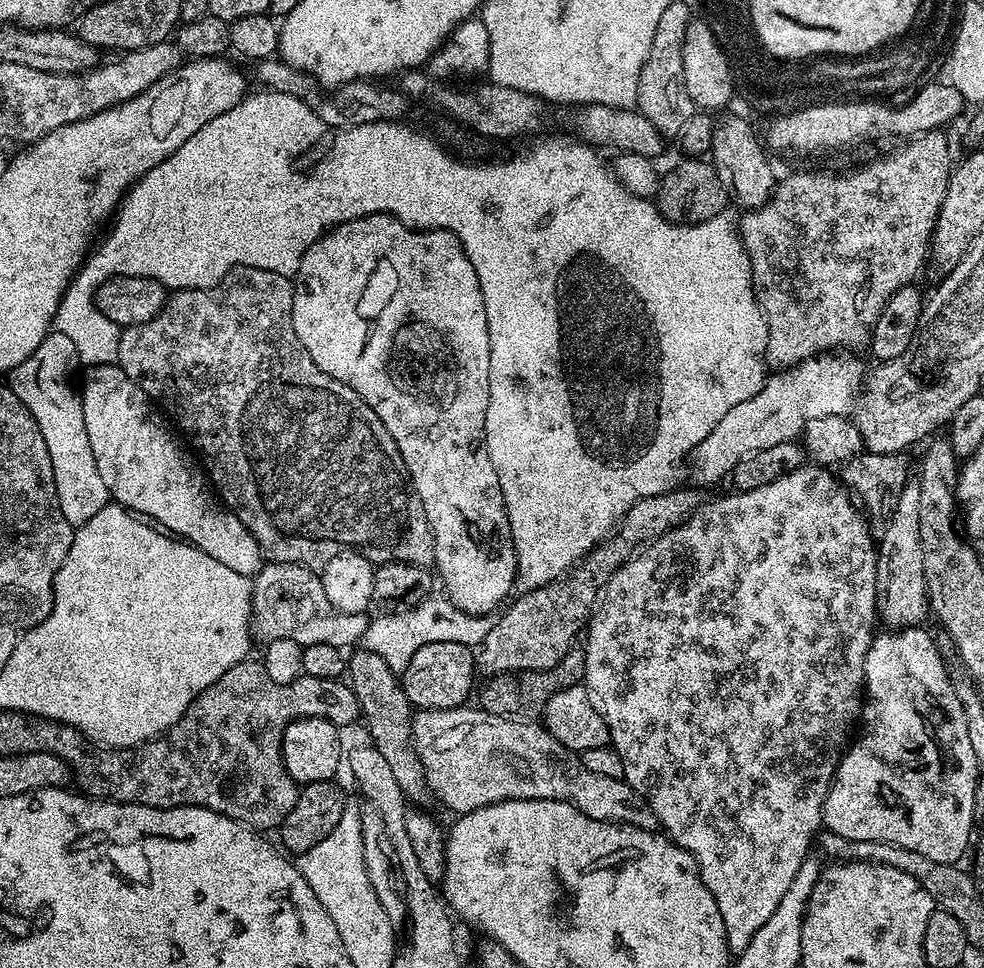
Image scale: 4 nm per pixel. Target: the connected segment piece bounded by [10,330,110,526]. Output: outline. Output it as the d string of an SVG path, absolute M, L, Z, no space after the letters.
M55 330L10 373L12 395L20 399L21 404L38 422L42 438L46 438L46 450L50 454L50 466L54 466L54 486L58 494L58 506L73 526L79 526L94 518L110 502L106 482L98 474L98 462L90 450L90 438L86 438L86 418L82 414L80 392L72 385L72 375L76 372L78 357L74 342L66 334Z

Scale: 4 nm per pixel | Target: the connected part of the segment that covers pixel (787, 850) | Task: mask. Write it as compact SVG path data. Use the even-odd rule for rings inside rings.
M805 466L793 472L788 472L784 476L779 476L774 482L763 484L760 491L754 492L752 495L726 500L723 503L712 505L710 508L700 505L683 524L677 525L676 528L661 534L647 546L641 547L635 555L628 558L607 577L595 611L587 623L586 636L588 634L588 641L583 641L582 644L585 650L583 685L592 693L596 708L600 711L601 716L604 717L608 727L608 739L611 747L624 760L625 772L623 779L636 793L644 797L644 800L650 806L650 810L658 818L660 828L666 833L668 839L676 847L691 854L692 861L696 863L700 873L700 880L706 886L706 890L710 890L710 894L716 899L716 905L722 914L722 922L728 935L728 947L732 950L742 950L747 946L750 938L754 938L756 931L768 921L770 914L774 914L782 894L786 894L786 890L790 890L790 882L794 882L794 874L798 874L798 866L802 866L804 859L810 855L811 848L808 847L811 844L813 847L814 841L821 831L824 804L828 795L826 779L828 779L829 773L832 772L832 763L836 758L836 755L834 755L836 748L840 746L840 742L844 738L846 722L852 720L852 716L856 715L857 700L854 697L856 696L856 691L860 684L860 674L862 673L861 657L864 656L865 648L868 646L868 630L876 628L878 615L872 610L873 556L871 548L869 548L868 535L865 535L863 526L866 516L858 507L857 501L850 495L849 489L837 477L836 481L828 472L831 471L824 466ZM667 700L677 700L680 703L680 724L676 721L674 709L664 709L664 703Z

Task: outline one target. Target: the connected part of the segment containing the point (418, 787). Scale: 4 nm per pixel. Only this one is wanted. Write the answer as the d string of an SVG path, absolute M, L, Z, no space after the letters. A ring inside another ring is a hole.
M365 648L355 649L348 660L348 682L360 704L361 715L368 724L372 736L371 743L385 757L405 797L409 800L422 800L430 794L425 778L424 764L412 745L412 717L414 715L397 673L390 670L381 655Z

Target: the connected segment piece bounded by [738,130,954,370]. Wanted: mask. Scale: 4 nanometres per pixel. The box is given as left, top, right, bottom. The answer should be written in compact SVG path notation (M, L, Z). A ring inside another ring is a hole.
M929 131L919 138L913 139L901 152L893 156L884 156L865 168L856 168L849 176L827 176L824 172L796 172L775 185L771 199L762 207L749 209L743 213L738 225L740 240L747 251L751 262L752 288L756 301L759 302L764 321L767 323L766 350L764 351L765 367L770 370L795 368L796 364L819 352L829 350L860 350L872 339L873 328L890 302L891 296L902 287L911 285L919 274L920 267L926 264L930 252L932 231L936 229L936 219L940 213L942 202L946 198L948 179L952 176L954 159L948 153L948 140L943 131Z

